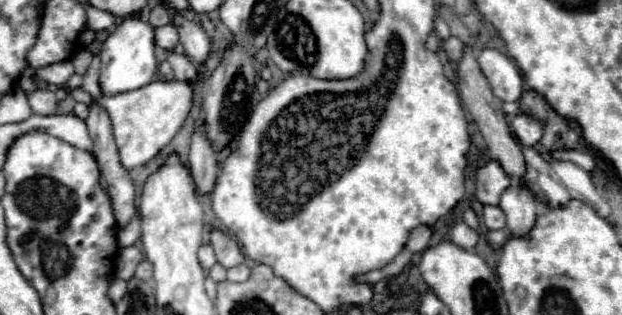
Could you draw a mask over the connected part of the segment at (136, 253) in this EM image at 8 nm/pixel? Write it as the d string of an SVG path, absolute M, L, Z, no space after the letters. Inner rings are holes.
M127 246L119 250L119 258L117 258L117 268L115 268L115 276L129 280L137 268L137 264L143 260L143 252L137 246Z

